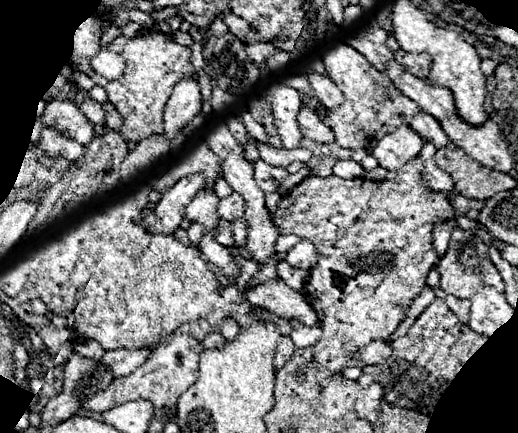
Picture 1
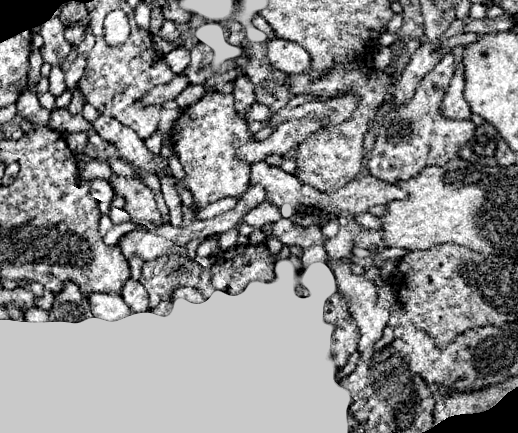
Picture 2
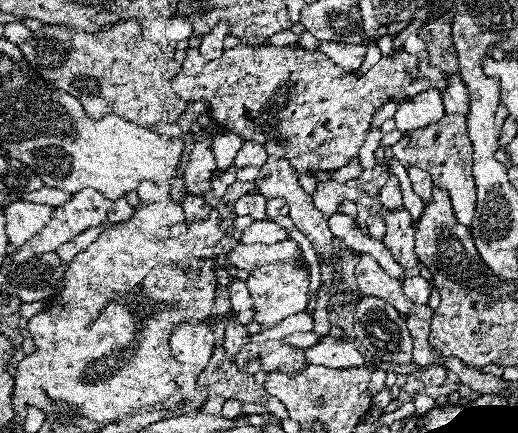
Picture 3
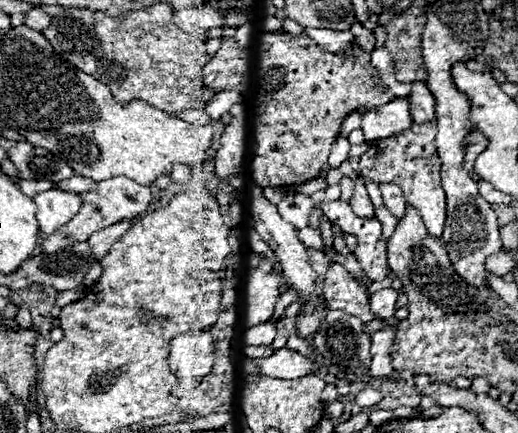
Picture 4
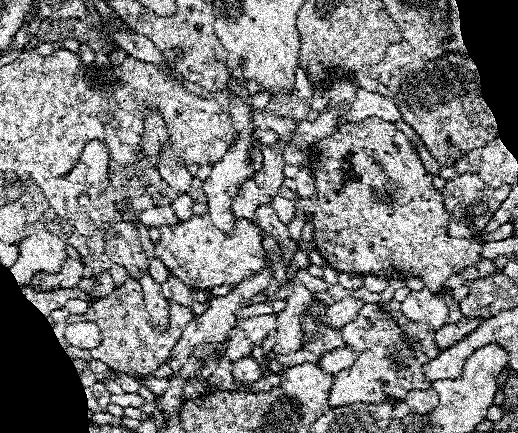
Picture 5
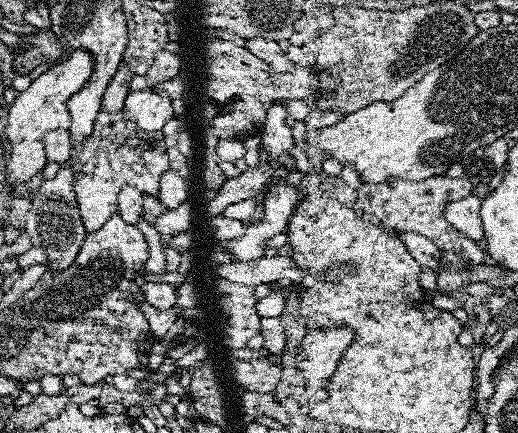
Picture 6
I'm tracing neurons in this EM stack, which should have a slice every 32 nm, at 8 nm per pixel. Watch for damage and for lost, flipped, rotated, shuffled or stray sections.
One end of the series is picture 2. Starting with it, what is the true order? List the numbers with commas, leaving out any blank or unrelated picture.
2, 5, 6, 1, 4, 3

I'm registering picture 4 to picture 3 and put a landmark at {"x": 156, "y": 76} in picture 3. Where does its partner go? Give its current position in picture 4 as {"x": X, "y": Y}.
{"x": 188, "y": 63}

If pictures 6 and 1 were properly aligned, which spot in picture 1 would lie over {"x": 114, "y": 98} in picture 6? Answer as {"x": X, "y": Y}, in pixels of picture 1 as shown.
{"x": 426, "y": 129}

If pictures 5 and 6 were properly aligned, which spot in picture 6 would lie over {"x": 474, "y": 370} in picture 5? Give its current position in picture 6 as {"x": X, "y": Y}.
{"x": 74, "y": 84}

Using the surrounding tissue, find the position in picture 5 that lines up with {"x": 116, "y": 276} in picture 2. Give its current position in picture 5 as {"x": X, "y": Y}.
{"x": 312, "y": 378}

